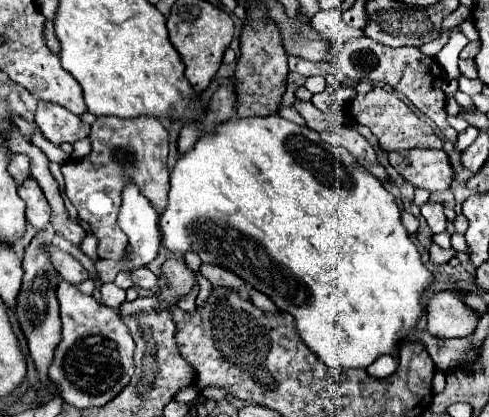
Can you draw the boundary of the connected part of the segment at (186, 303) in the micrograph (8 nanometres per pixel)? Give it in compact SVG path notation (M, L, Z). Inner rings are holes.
M195 284L193 288L191 288L191 292L187 294L187 298L183 298L183 300L179 300L179 308L183 308L185 312L193 312L195 310L195 298L197 298L197 294L199 294L199 286Z

